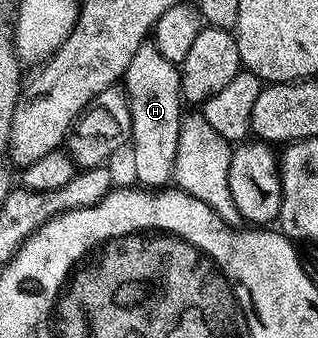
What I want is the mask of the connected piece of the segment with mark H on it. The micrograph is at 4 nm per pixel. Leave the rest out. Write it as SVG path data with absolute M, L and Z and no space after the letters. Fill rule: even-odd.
M142 43L127 66L123 77L123 91L131 110L131 149L136 183L151 189L165 186L173 179L173 163L179 146L183 97L181 70L159 54L156 44Z

